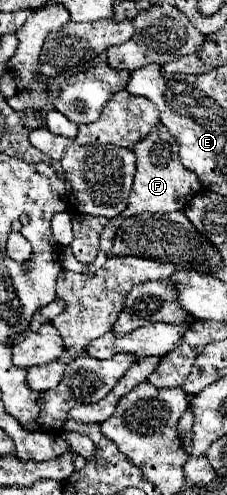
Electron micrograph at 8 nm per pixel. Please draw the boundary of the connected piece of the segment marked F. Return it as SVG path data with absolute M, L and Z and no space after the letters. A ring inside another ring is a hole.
M158 125L144 139L140 139L132 151L136 153L136 175L134 175L134 185L132 185L132 193L124 217L138 215L144 211L166 213L166 211L184 209L188 199L202 191L202 183L198 181L198 175L194 171L188 171L180 163L178 143L174 141L174 137L170 139L160 137L158 141Z

